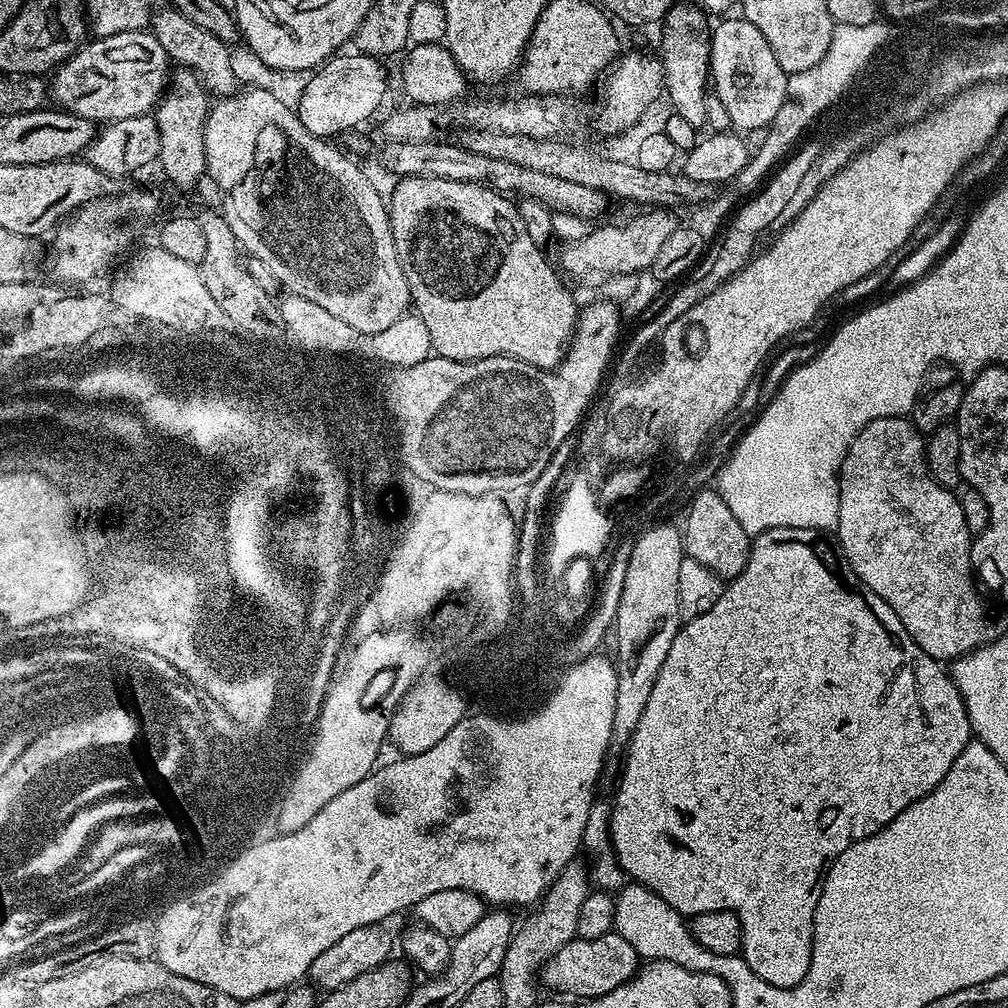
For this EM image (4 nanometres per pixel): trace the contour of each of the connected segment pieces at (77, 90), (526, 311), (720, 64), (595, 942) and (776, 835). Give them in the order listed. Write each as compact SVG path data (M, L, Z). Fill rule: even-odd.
M151 31L123 32L92 38L79 48L69 60L65 60L50 76L50 92L65 112L86 118L90 122L111 122L122 118L147 116L160 103L170 79L170 61L166 50Z
M406 176L395 181L396 189L392 197L387 197L388 217L390 218L390 230L394 234L394 246L398 250L398 262L402 262L402 270L406 274L406 282L410 286L412 295L411 307L426 324L430 332L432 352L437 356L445 356L451 360L481 360L491 356L509 356L515 360L521 360L527 364L533 364L535 368L555 370L559 368L565 352L568 351L568 342L572 333L576 331L578 319L578 303L568 293L568 288L563 284L561 273L543 256L541 249L526 234L526 226L520 217L519 207L505 193L498 192L494 188L476 183L475 180L451 180L450 178L426 178L422 176Z
M724 18L720 25L713 27L710 32L710 39L712 42L712 67L710 69L710 80L714 85L714 89L721 98L722 103L726 106L726 111L730 116L730 122L732 128L739 130L741 133L747 134L750 130L755 128L767 128L772 120L778 114L778 110L782 110L784 101L788 98L788 78L789 73L782 70L782 66L778 66L778 58L774 58L774 50L770 50L770 45L766 43L766 38L762 38L762 34L758 30L758 26L750 26L750 22L743 18L737 18L737 20L728 20L732 18Z
M611 931L600 938L589 940L574 939L566 942L554 958L550 958L540 970L539 979L545 989L553 988L553 993L563 994L568 998L595 998L602 994L610 994L610 990L618 990L636 975L641 967L642 957L622 938Z
M771 528L765 532L759 532L752 540L752 549L742 574L734 577L725 588L728 589L721 596L717 595L711 604L696 614L701 614L701 616L693 615L691 617L693 620L689 624L687 621L681 627L679 634L676 635L670 646L670 654L666 654L666 662L662 662L662 670L658 670L658 682L654 682L654 690L650 690L646 710L642 710L642 718L638 722L638 730L634 730L634 734L628 739L626 745L628 761L625 762L624 769L620 772L620 785L616 788L616 800L611 801L612 849L616 852L616 861L620 863L621 868L635 883L644 884L654 894L658 894L658 898L662 898L671 908L678 910L685 917L691 918L700 912L717 912L718 910L733 912L740 919L742 942L744 943L742 955L750 966L750 970L754 970L754 974L758 974L758 978L770 982L770 986L793 988L798 986L798 982L802 982L802 978L806 978L806 970L810 970L812 919L816 913L818 898L822 894L822 884L825 874L828 873L828 867L838 858L838 854L842 854L842 850L846 850L851 844L862 838L870 838L878 830L882 830L890 822L894 822L894 818L898 818L898 814L902 814L902 810L906 810L906 806L910 806L924 796L931 794L940 785L942 778L946 778L950 766L954 766L954 758L958 758L958 754L962 754L962 750L966 750L966 746L973 739L972 727L970 726L970 718L966 714L962 694L956 688L956 683L953 682L951 675L945 669L944 672L940 669L943 668L941 661L926 655L914 642L914 638L910 638L910 634L906 634L906 626L902 626L902 622L898 622L898 614L894 614L894 610L890 610L890 606L886 606L886 602L882 602L882 598L878 598L878 594L874 594L874 590L867 588L858 578L858 574L854 574L854 570L845 558L843 550L840 549L839 543L827 531L819 528Z

